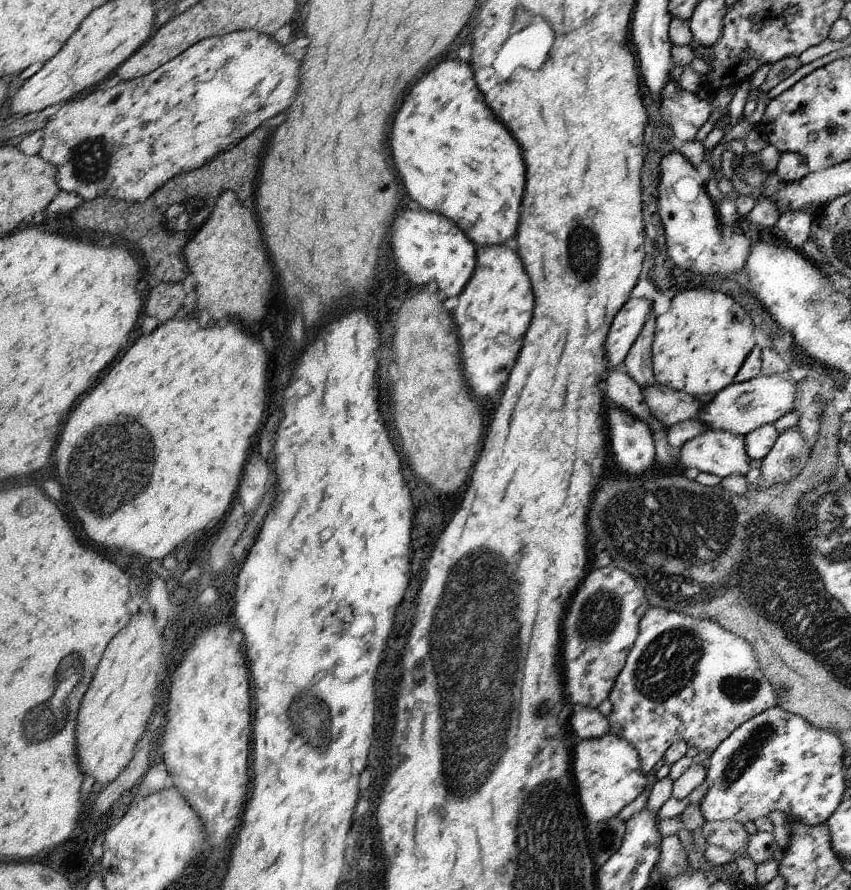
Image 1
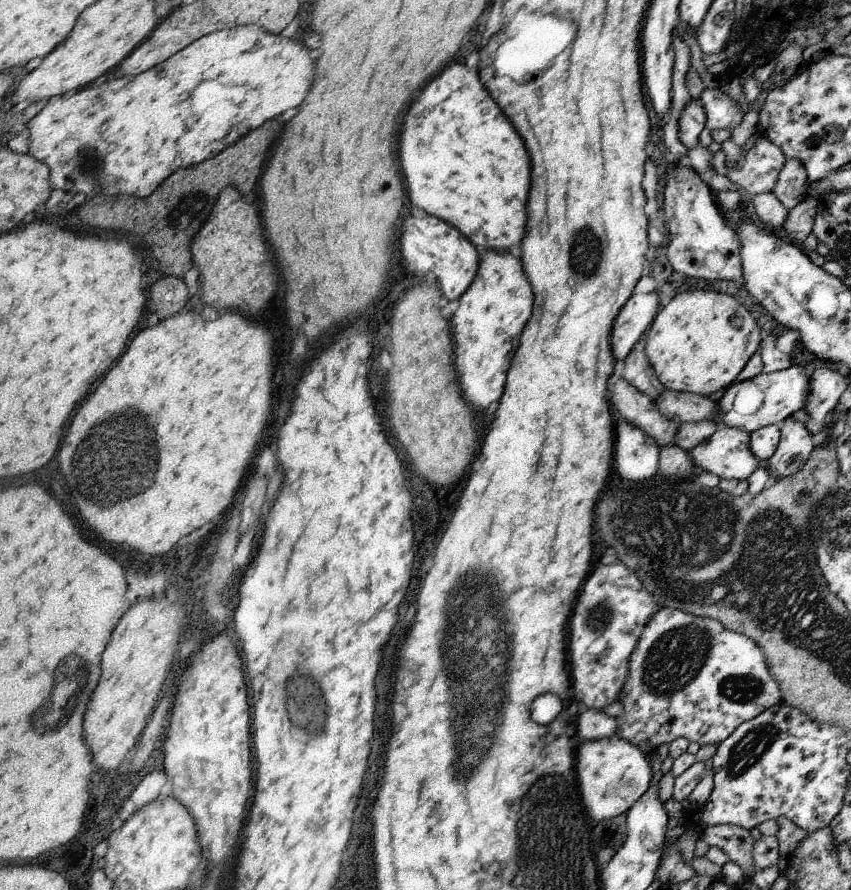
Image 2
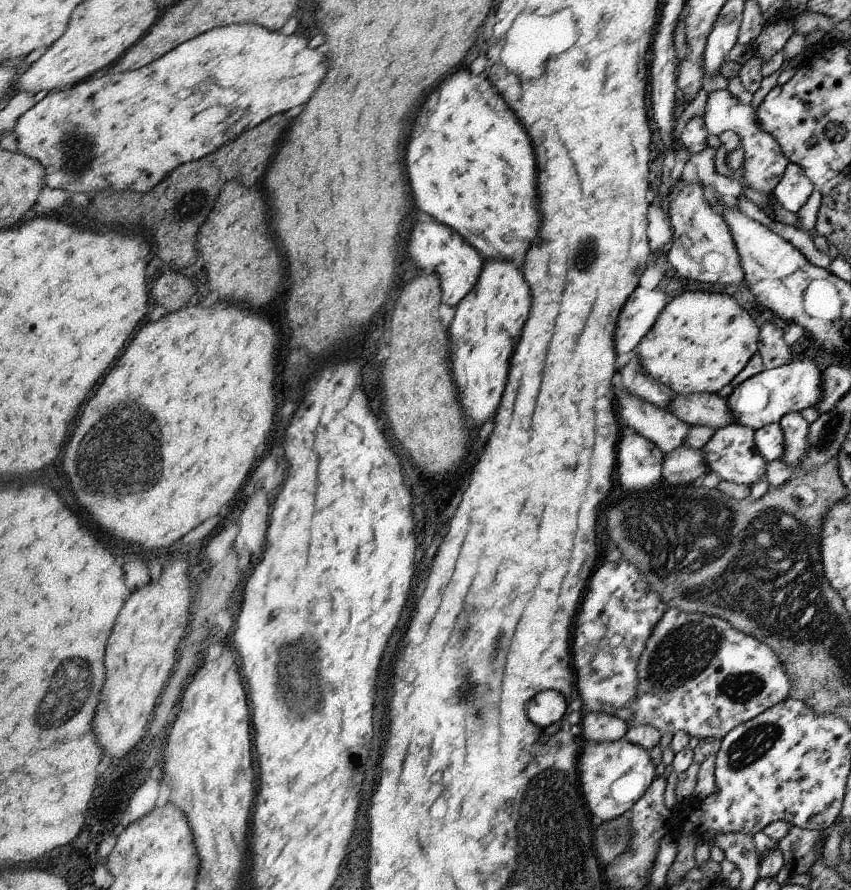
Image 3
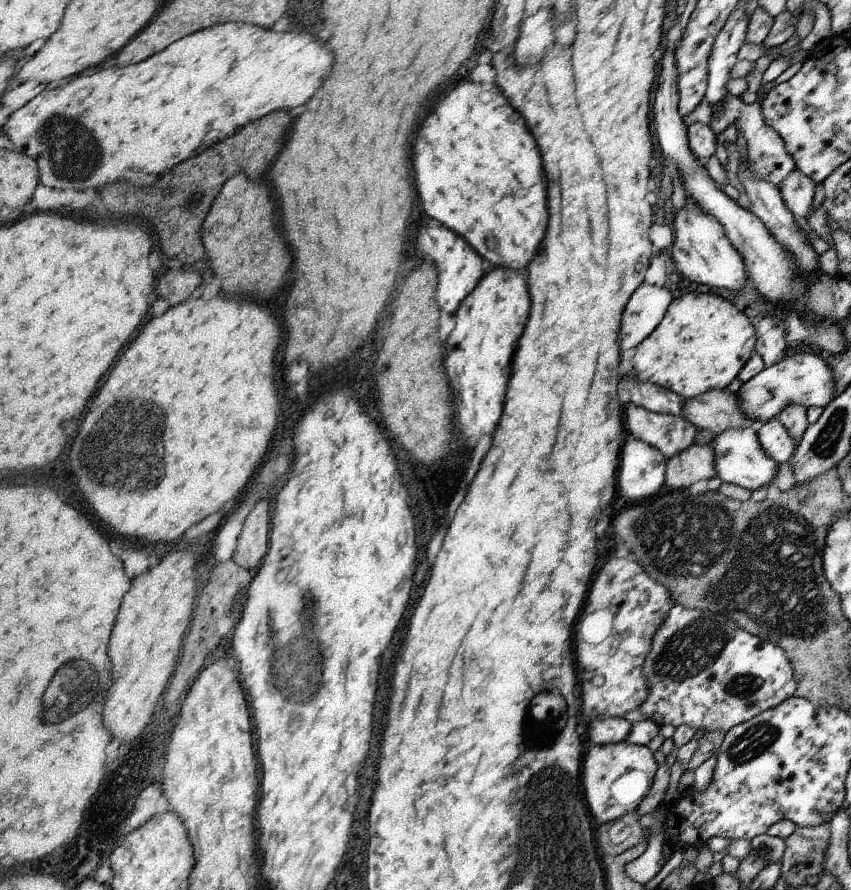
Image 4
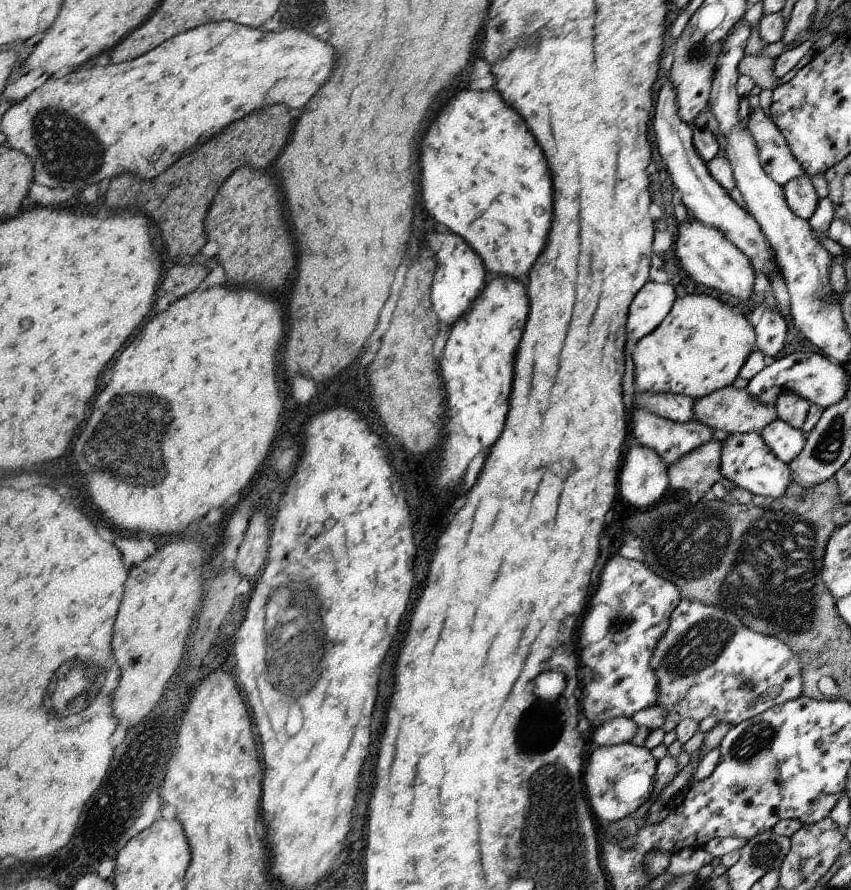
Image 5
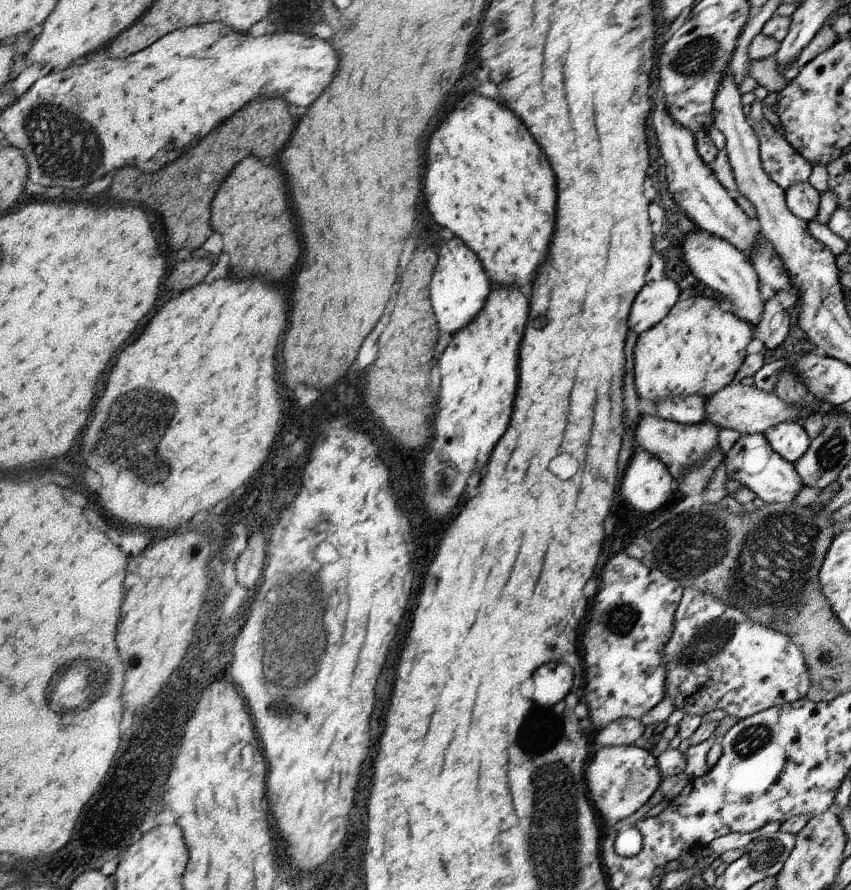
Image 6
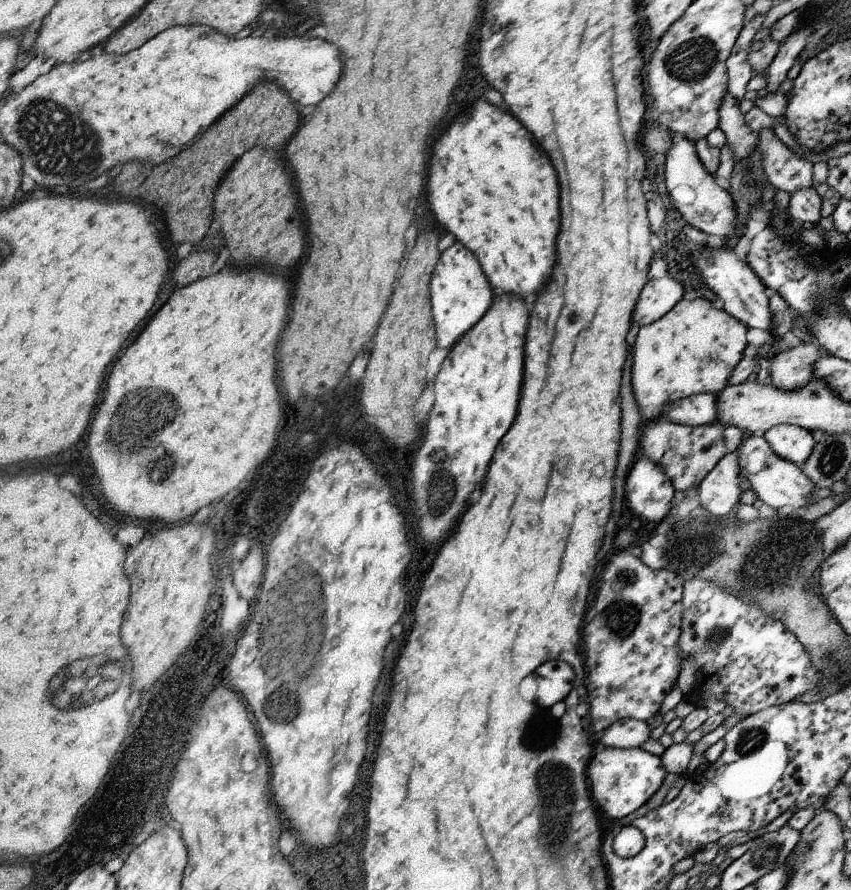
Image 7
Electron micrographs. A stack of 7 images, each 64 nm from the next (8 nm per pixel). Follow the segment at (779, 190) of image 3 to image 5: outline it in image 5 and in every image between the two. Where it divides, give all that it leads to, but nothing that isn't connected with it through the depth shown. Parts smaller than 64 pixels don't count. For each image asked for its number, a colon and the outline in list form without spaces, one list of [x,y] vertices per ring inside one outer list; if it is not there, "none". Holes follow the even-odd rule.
4: [[[793,170],[779,186],[779,194],[781,200],[785,204],[785,208],[799,218],[807,218],[807,212],[811,208],[811,200],[815,194],[815,182],[805,176],[801,170]]]
5: [[[797,176],[795,180],[789,180],[787,184],[781,186],[785,204],[789,212],[793,212],[801,220],[809,220],[819,204],[819,196],[811,184],[809,176]]]

